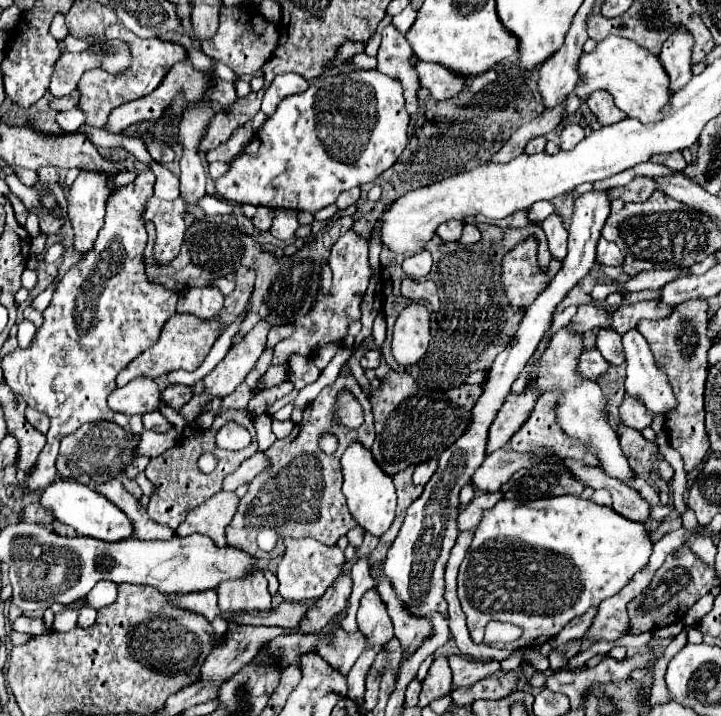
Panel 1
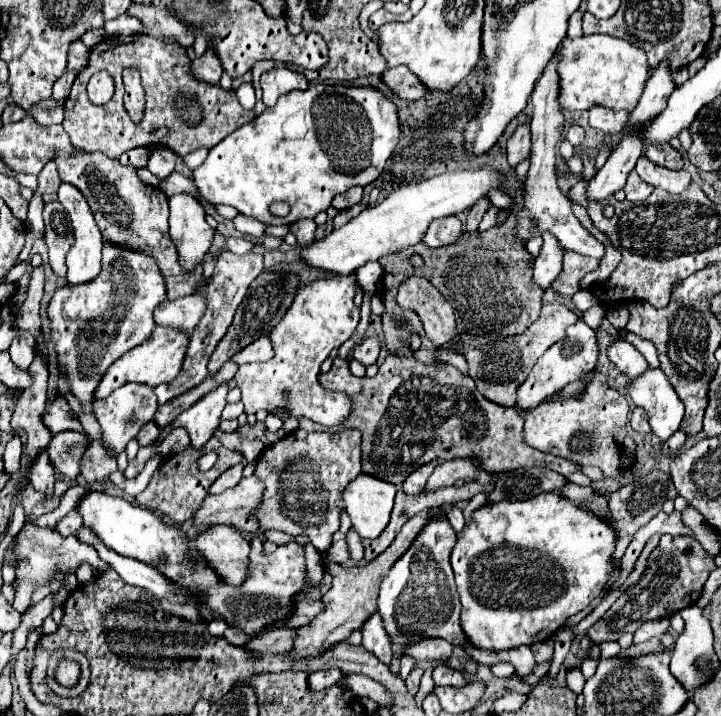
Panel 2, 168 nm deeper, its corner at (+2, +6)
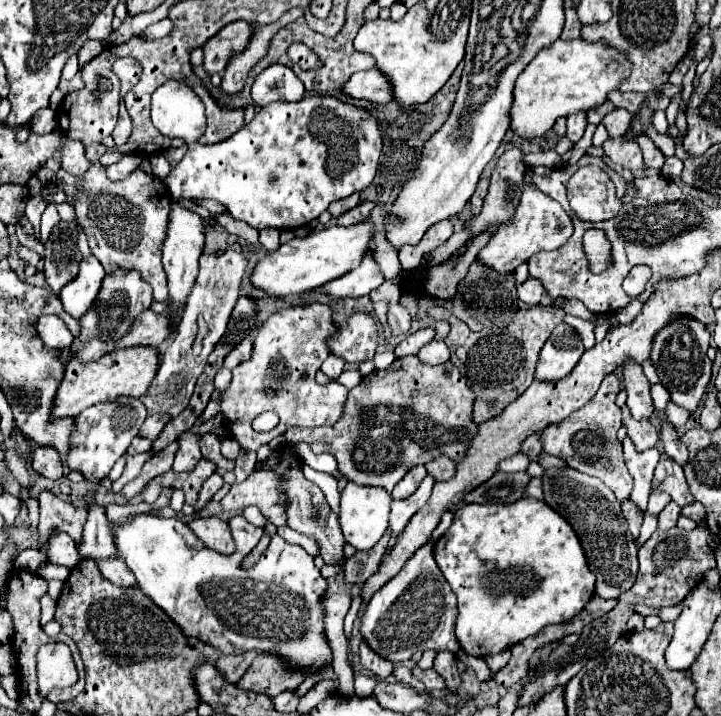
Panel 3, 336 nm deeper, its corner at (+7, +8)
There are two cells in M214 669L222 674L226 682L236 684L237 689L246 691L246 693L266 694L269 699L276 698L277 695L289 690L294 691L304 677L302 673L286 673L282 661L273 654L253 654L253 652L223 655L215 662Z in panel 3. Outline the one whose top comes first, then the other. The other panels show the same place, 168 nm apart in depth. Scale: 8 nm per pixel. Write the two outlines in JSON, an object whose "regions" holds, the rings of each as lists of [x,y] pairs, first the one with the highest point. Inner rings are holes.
{"regions":[[[[253,652],[228,656],[223,655],[215,662],[214,669],[222,674],[226,682],[236,684],[238,679],[241,679],[242,674],[245,674],[247,671],[254,657],[255,654]]],[[[258,653],[236,686],[246,693],[266,694],[272,699],[286,691],[294,691],[303,677],[302,673],[286,673],[282,661],[275,655]]]]}

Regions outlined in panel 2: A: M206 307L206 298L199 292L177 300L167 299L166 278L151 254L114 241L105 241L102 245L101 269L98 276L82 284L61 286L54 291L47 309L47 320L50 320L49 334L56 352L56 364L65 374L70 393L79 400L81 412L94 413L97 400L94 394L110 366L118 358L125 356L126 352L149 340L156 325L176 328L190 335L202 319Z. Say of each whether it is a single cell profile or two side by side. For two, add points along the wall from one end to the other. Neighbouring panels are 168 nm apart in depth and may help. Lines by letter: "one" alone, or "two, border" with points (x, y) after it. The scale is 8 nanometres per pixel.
A: two, border (166, 300), (162, 301), (153, 310), (153, 320), (157, 324)

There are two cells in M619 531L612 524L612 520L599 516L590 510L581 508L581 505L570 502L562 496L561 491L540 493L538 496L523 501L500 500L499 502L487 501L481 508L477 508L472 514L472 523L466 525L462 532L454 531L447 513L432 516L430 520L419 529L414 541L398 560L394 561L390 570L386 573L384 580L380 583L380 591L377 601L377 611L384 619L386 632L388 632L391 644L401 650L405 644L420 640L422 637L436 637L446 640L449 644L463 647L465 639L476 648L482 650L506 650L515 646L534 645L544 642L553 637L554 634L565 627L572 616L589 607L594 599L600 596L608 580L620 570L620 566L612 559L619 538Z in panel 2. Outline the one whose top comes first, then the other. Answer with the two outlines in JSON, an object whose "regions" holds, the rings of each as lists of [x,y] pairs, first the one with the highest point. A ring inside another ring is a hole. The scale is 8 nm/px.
{"regions":[[[[561,491],[540,493],[538,496],[523,501],[500,500],[499,502],[487,501],[481,508],[477,508],[472,514],[472,523],[466,525],[462,532],[457,532],[457,542],[452,549],[450,564],[455,576],[459,600],[461,602],[461,627],[465,639],[476,648],[482,650],[506,650],[515,646],[534,645],[544,642],[565,627],[572,616],[589,607],[594,599],[600,596],[608,580],[620,570],[620,566],[612,559],[619,538],[619,531],[612,524],[612,520],[599,516],[590,510],[581,508],[581,505],[570,502],[562,496]]],[[[444,511],[432,516],[419,529],[406,552],[394,561],[380,583],[377,611],[384,619],[391,644],[398,650],[422,637],[436,637],[463,647],[465,634],[461,627],[461,602],[450,564],[455,542],[457,533],[447,513]]]]}

